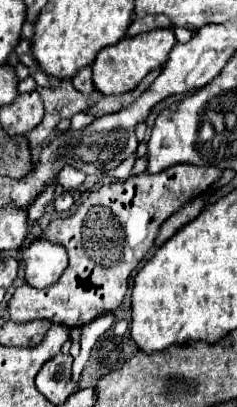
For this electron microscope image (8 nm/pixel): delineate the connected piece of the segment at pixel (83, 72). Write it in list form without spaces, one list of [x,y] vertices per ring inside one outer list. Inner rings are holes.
[[[91,66],[81,68],[81,70],[79,70],[79,74],[77,74],[77,76],[71,80],[71,84],[75,86],[75,90],[79,90],[79,92],[83,92],[83,94],[93,92],[95,88],[93,88],[93,82],[91,82],[91,74],[93,74]]]

